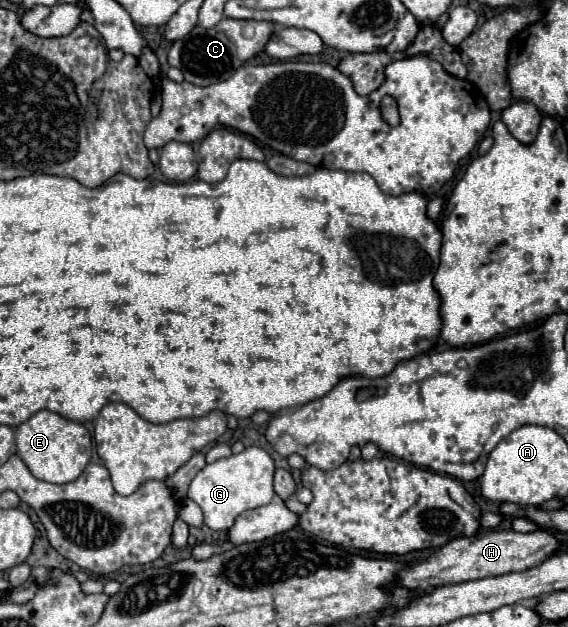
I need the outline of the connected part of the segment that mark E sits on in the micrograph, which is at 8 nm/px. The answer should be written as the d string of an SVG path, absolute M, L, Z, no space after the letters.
M38 411L28 421L16 427L18 457L26 463L36 479L48 483L70 483L90 462L92 442L88 429L82 423L68 421L52 411Z

